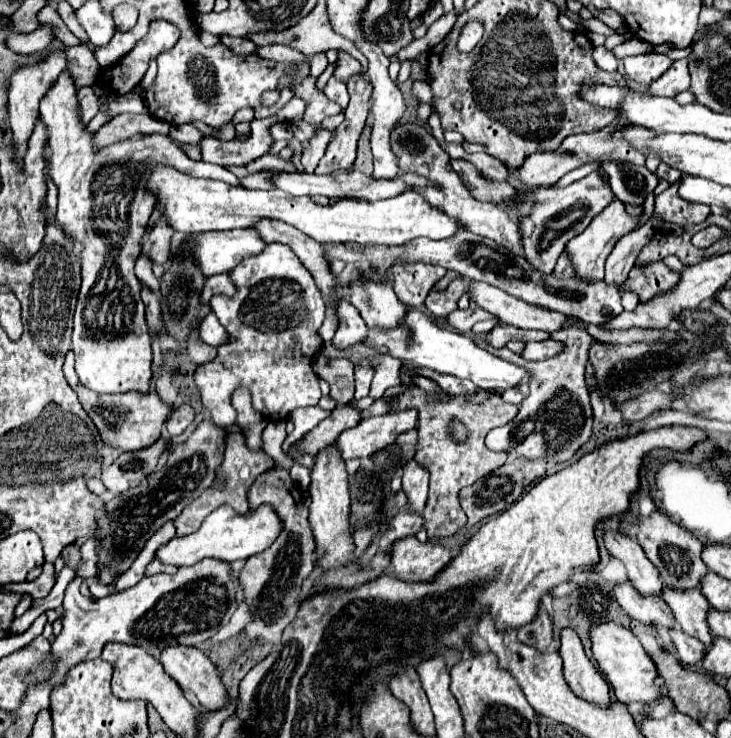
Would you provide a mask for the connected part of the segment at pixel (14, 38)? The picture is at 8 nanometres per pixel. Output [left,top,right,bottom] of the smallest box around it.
[9,24,53,54]

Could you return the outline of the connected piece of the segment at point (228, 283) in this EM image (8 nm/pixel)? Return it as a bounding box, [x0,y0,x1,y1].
[201,272,235,300]

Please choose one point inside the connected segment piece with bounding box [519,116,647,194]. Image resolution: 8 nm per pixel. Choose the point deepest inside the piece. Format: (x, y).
(541, 170)

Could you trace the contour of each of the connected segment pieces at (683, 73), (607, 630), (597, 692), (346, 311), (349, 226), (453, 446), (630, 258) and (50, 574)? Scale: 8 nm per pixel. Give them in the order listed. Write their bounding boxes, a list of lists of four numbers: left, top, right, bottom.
[[647,58,691,98],[589,622,661,702],[559,628,611,706],[331,300,367,350],[149,166,465,246],[393,386,519,538],[605,224,655,284],[5,562,55,600]]

